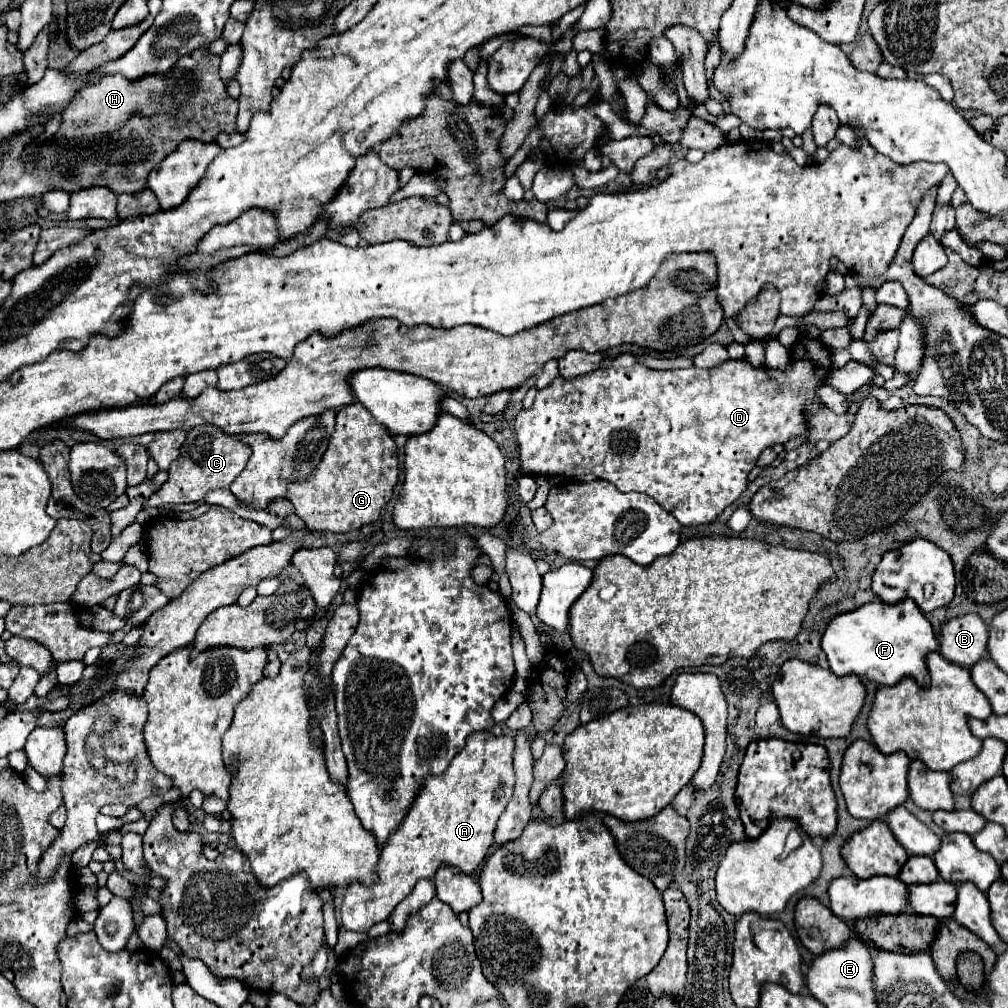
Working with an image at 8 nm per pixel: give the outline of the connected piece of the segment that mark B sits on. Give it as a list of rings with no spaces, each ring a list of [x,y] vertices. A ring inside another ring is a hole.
[[[962,614],[942,622],[940,628],[940,654],[960,666],[970,668],[986,656],[988,626],[978,614]]]

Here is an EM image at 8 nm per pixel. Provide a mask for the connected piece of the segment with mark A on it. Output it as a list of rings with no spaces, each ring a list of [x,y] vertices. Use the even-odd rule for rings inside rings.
[[[474,732],[468,736],[464,750],[456,754],[456,758],[450,762],[448,770],[440,776],[434,776],[426,780],[426,784],[420,790],[420,796],[416,796],[416,802],[410,806],[410,812],[406,814],[404,822],[396,830],[396,834],[390,836],[388,844],[380,852],[380,860],[376,866],[378,880],[372,886],[364,886],[360,882],[350,884],[340,908],[342,926],[352,932],[368,934],[368,930],[388,920],[392,910],[398,902],[402,902],[408,892],[412,892],[414,884],[420,878],[432,878],[440,864],[456,866],[464,874],[472,874],[482,860],[488,854],[488,848],[494,844],[494,830],[500,814],[504,812],[508,800],[514,792],[514,770],[512,770],[512,756],[514,756],[514,740],[510,736],[494,736],[490,732]]]

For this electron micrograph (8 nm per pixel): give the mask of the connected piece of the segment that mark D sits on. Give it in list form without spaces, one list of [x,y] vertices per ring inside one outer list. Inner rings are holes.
[[[808,336],[798,338],[798,342],[794,344],[794,352],[792,352],[792,370],[784,370],[784,372],[772,370],[766,366],[754,368],[746,360],[728,360],[728,362],[718,364],[718,366],[708,368],[708,370],[700,370],[700,368],[654,370],[654,368],[640,364],[632,354],[618,354],[610,366],[598,368],[584,378],[562,378],[562,376],[554,378],[554,382],[548,388],[540,390],[536,394],[532,408],[520,410],[520,414],[514,420],[514,430],[516,430],[516,438],[518,438],[518,452],[520,452],[520,470],[522,470],[522,474],[530,474],[530,476],[560,474],[566,478],[574,478],[574,476],[582,476],[582,474],[594,474],[596,478],[602,478],[602,480],[616,484],[618,490],[622,490],[622,492],[636,490],[636,492],[644,492],[644,494],[652,496],[660,506],[664,506],[666,510],[676,514],[676,518],[682,526],[708,524],[708,522],[716,520],[716,516],[722,514],[722,510],[726,506],[730,506],[732,502],[736,502],[742,496],[742,492],[748,486],[748,474],[756,466],[758,456],[762,454],[764,448],[768,448],[776,442],[784,444],[786,440],[806,432],[806,418],[802,414],[802,406],[806,400],[818,400],[816,388],[824,382],[826,372],[830,370],[830,364],[832,364],[832,354],[826,350],[826,346],[820,340],[808,338]]]

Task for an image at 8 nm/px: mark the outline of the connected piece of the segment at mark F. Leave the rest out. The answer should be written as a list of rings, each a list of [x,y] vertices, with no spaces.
[[[910,598],[900,604],[896,602],[896,606],[874,600],[856,610],[832,616],[822,634],[822,650],[828,656],[830,670],[838,676],[868,676],[872,682],[884,686],[894,686],[900,678],[912,676],[926,688],[930,684],[926,656],[938,650],[938,640],[930,622]]]

